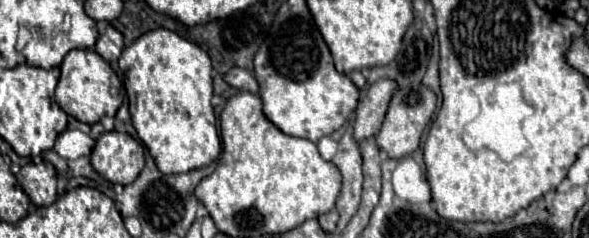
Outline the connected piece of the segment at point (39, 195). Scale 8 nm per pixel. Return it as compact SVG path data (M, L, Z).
M30 162L20 168L20 186L36 206L56 200L56 170L50 162Z

